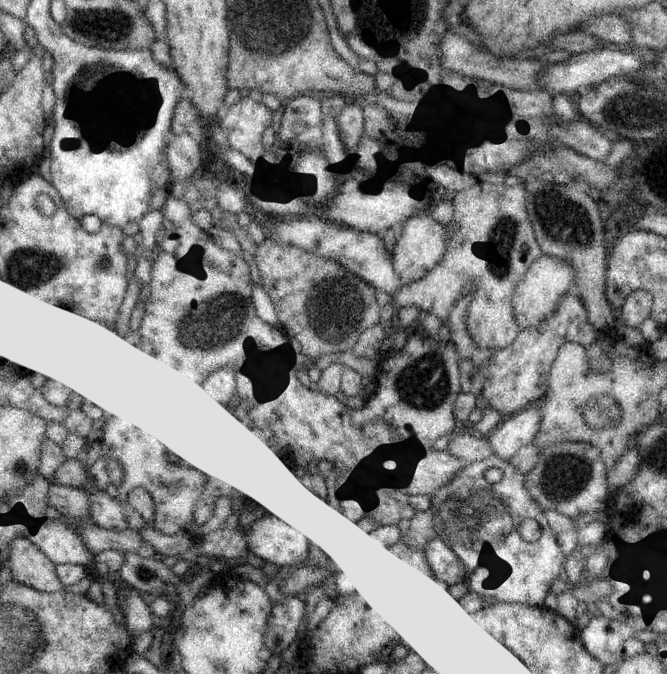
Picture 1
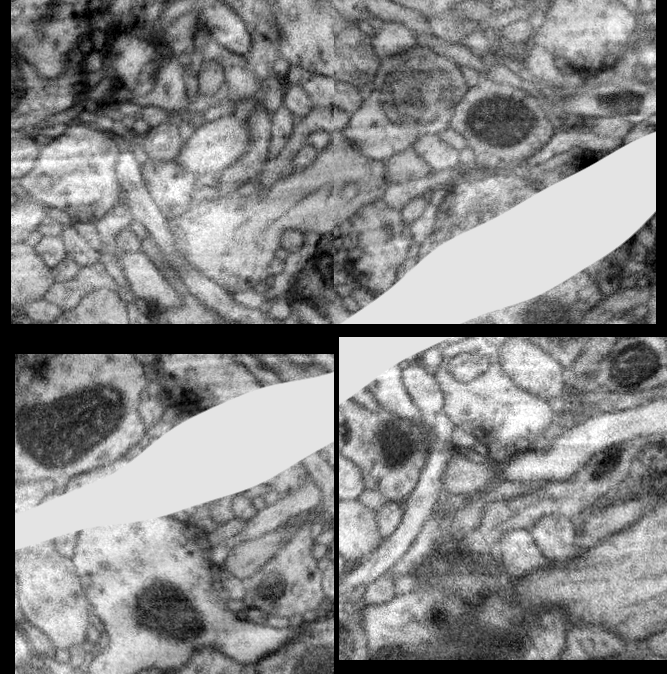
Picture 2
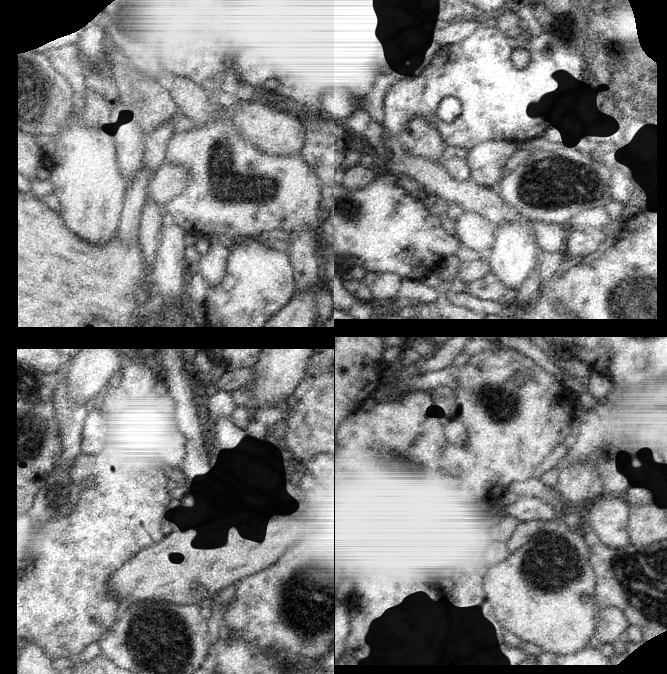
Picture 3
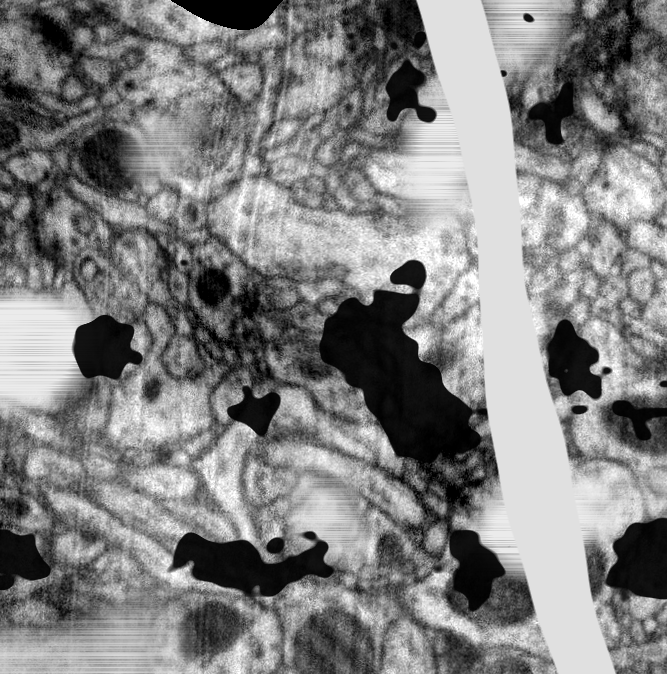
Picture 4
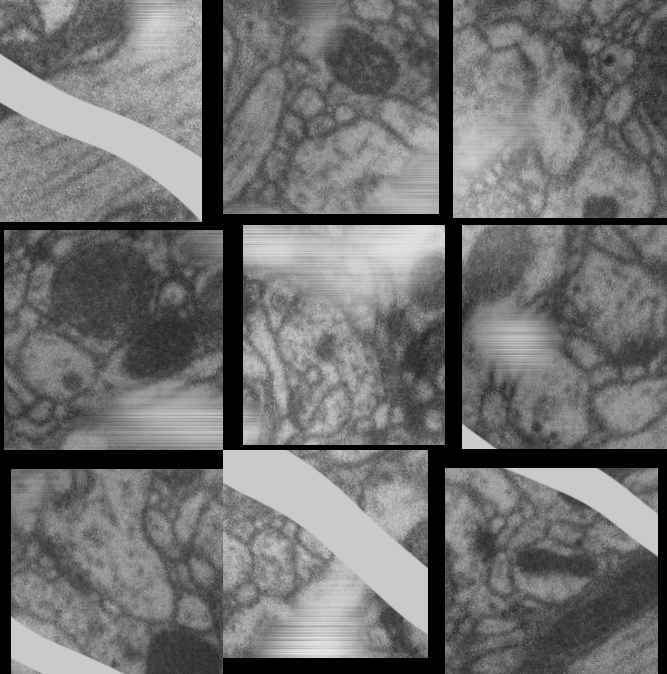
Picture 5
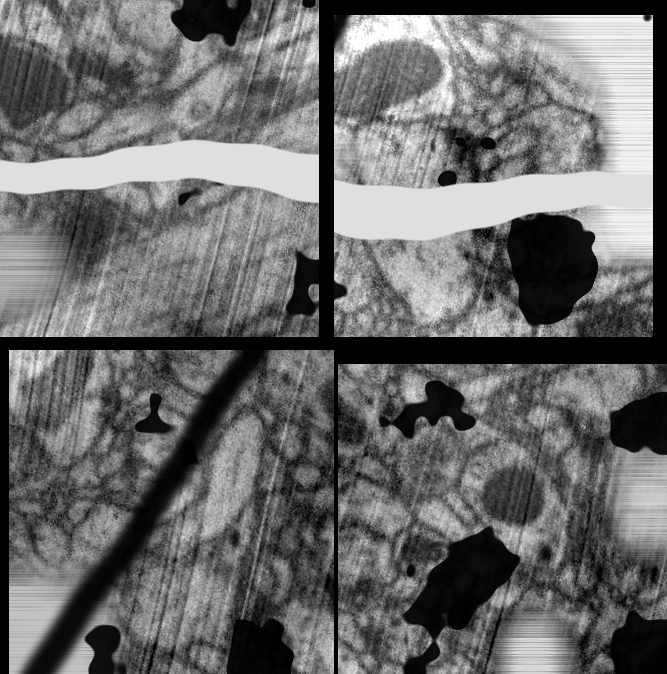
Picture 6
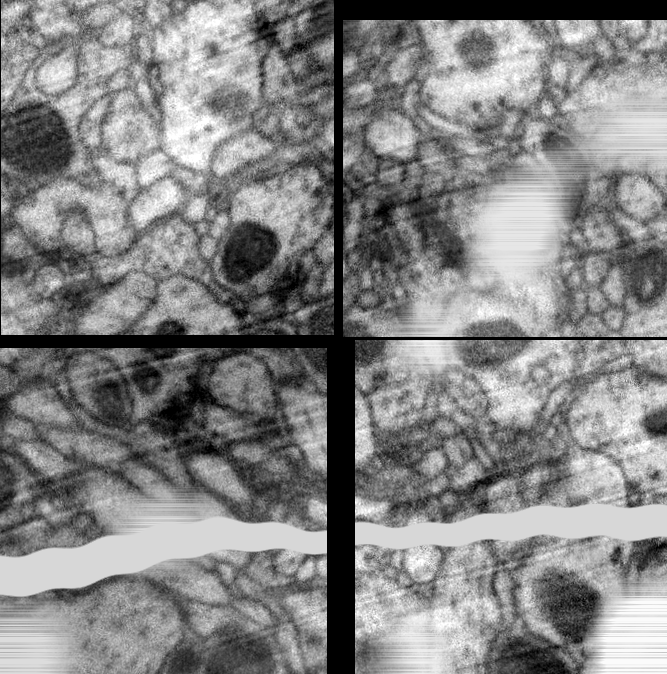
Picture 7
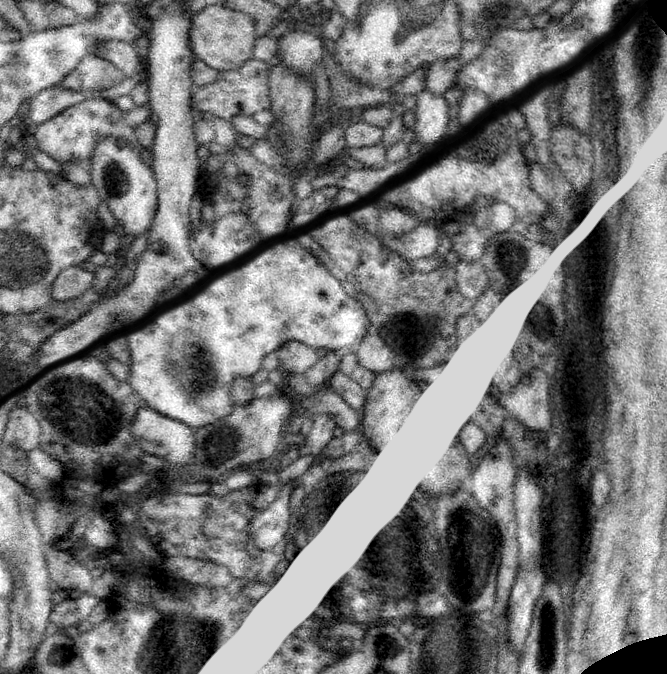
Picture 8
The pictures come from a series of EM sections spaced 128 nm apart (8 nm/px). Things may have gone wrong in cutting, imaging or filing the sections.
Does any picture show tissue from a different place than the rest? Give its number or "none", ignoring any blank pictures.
none

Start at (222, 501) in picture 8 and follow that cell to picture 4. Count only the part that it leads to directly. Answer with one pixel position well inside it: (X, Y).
(111, 159)

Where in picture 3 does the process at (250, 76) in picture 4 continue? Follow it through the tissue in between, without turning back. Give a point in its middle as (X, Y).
(486, 162)

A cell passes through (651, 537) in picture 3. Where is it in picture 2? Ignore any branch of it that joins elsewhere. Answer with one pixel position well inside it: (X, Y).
(16, 152)

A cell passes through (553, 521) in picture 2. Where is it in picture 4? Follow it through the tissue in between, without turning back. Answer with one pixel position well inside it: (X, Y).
(73, 548)

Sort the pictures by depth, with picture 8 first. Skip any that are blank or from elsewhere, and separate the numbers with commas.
8, 5, 6, 2, 4, 1, 7, 3

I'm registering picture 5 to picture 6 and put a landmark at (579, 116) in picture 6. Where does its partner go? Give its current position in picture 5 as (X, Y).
(468, 496)

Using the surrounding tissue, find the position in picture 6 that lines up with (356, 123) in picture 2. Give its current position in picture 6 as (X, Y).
(372, 491)

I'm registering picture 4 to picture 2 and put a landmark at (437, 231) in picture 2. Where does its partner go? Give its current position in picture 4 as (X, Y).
(169, 289)

